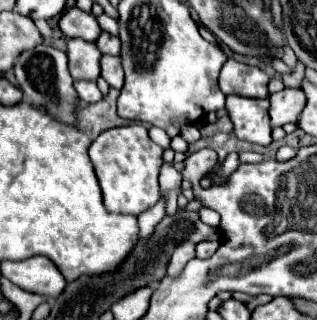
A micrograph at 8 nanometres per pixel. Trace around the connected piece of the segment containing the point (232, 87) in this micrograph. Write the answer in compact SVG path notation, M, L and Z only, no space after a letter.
M228 58L220 72L220 90L224 94L238 94L250 98L268 98L268 76L256 68Z

